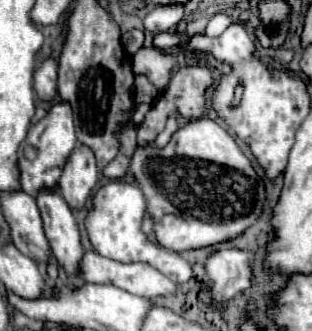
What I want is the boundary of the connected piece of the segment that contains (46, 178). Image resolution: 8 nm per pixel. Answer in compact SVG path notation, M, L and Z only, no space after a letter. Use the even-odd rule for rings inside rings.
M54 102L48 114L28 130L26 140L20 144L18 170L20 170L22 190L36 196L40 190L56 188L64 162L74 146L76 146L76 138L74 138L74 124L72 124L72 108L68 106L68 102Z

